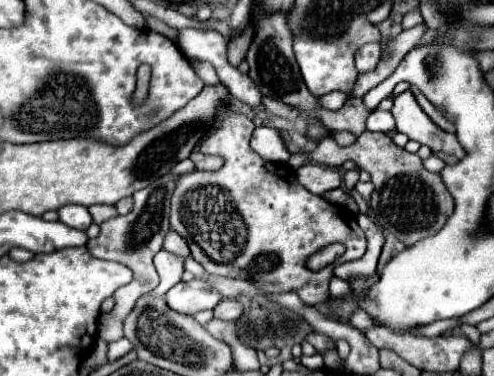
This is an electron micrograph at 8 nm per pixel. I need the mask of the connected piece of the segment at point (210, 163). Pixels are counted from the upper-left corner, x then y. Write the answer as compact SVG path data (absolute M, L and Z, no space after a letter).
M194 150L194 154L190 154L190 160L194 162L196 170L218 170L218 168L222 168L220 156L206 156L198 150Z

